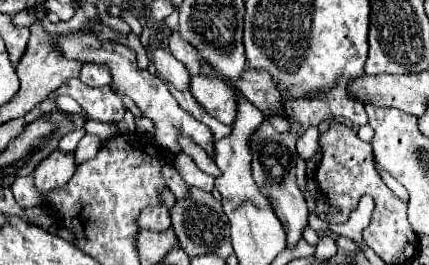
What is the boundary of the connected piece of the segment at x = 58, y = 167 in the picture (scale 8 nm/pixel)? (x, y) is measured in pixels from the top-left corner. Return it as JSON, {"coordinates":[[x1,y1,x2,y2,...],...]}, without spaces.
{"coordinates":[[55,150,51,156,47,156,33,172,35,186,43,192,65,186,75,172,75,154]]}

